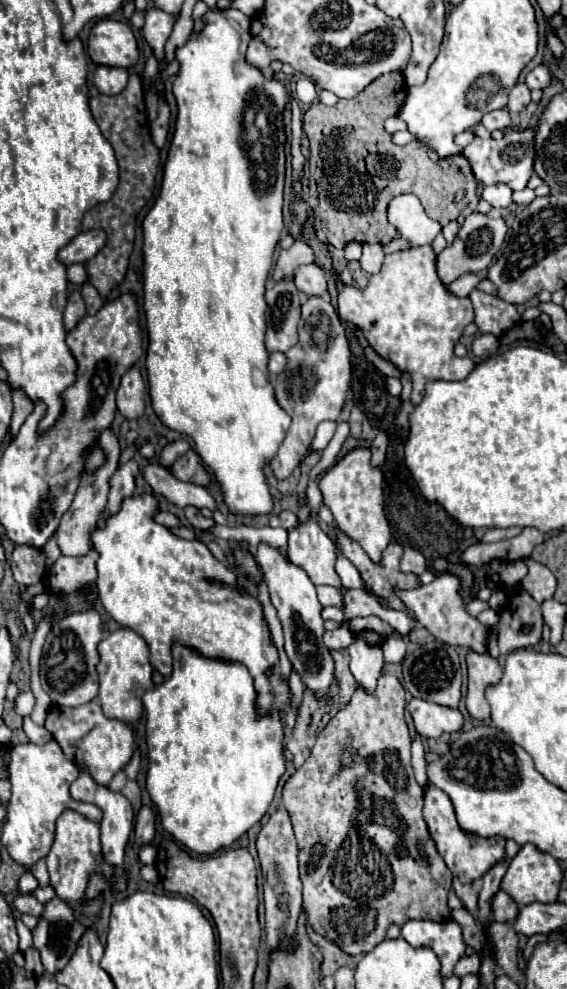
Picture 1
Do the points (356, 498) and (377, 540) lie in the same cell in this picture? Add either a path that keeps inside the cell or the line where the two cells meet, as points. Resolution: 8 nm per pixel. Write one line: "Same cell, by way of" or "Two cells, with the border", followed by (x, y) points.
Same cell, by way of (371, 514)

